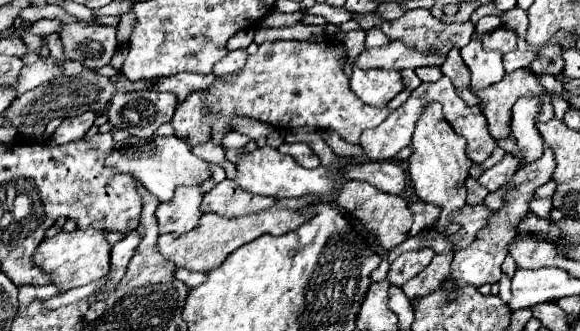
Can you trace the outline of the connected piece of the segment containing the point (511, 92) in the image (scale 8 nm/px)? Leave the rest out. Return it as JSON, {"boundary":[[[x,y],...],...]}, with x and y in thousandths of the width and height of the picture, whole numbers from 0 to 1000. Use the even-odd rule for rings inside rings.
{"boundary":[[[888,211],[881,224],[871,224],[860,254],[850,254],[847,266],[833,266],[833,278],[816,278],[822,296],[840,302],[836,356],[843,369],[843,399],[853,423],[878,417],[881,405],[881,326],[884,314],[902,296],[916,290],[926,296],[940,284],[943,272],[929,254],[926,230],[916,211]]]}

